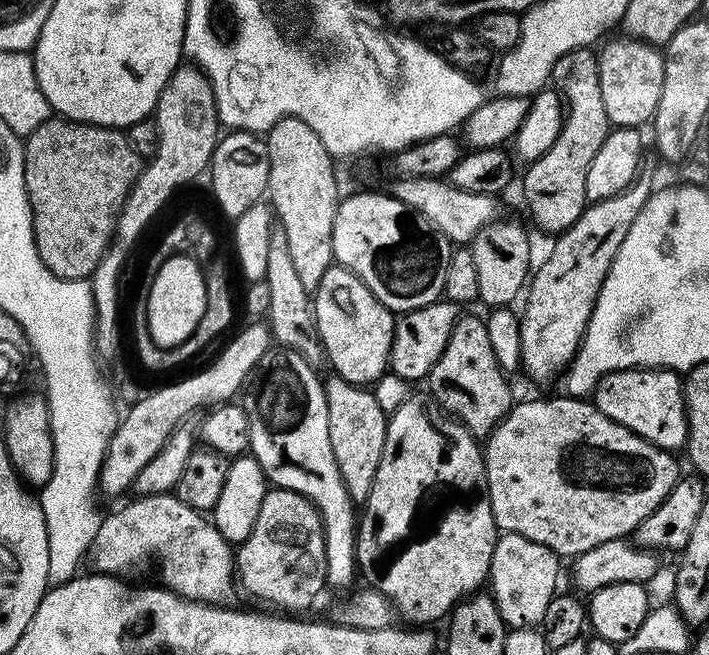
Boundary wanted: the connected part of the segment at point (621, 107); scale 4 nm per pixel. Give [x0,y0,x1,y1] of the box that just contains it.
[599,38,664,128]

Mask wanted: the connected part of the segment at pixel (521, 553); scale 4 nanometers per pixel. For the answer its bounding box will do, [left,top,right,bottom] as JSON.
[487,532,561,629]

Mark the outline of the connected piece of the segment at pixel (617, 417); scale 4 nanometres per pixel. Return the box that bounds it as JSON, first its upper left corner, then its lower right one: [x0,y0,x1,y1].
[594,368,688,454]

